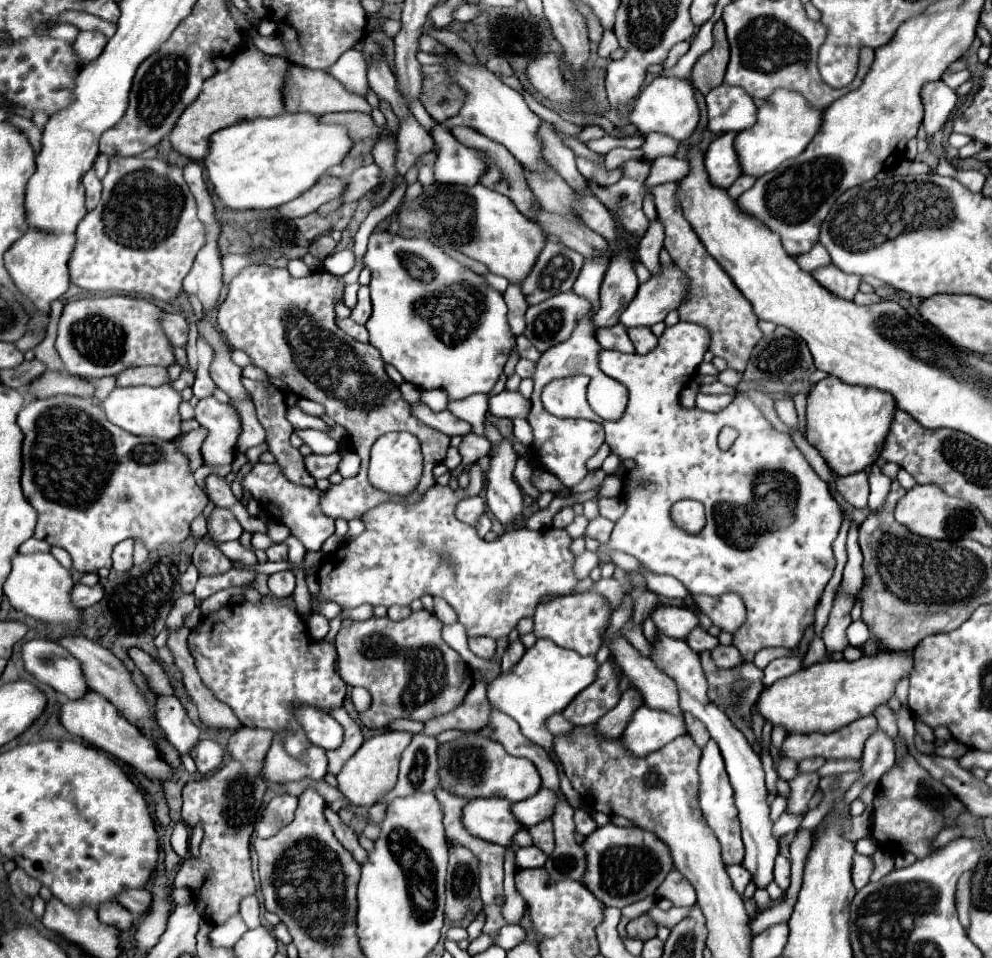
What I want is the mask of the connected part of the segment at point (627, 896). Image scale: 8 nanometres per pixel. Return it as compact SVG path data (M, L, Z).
M607 824L597 828L583 842L587 852L587 872L583 884L605 904L623 908L647 896L653 896L659 884L673 868L673 858L665 842L661 842L653 832L627 826L619 828L615 824Z

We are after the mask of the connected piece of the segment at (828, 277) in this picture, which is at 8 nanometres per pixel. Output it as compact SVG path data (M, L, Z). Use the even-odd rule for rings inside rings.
M829 264L829 266L821 266L821 268L815 268L811 272L815 276L815 280L825 286L829 292L845 298L845 300L853 300L855 292L859 290L859 282L861 278L859 276L853 276L853 274L845 274L843 270L839 270L837 266Z

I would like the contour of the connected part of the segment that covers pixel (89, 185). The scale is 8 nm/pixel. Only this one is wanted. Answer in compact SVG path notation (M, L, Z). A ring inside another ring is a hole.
M93 168L85 174L83 184L87 188L87 210L93 210L101 198L101 180L95 176Z

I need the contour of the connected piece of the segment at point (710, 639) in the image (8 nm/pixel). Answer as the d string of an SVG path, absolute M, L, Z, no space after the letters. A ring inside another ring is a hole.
M697 626L697 628L693 628L691 634L687 636L687 644L689 644L693 650L703 652L703 650L713 650L713 648L719 644L719 640L717 640L715 636L707 634L701 626Z

